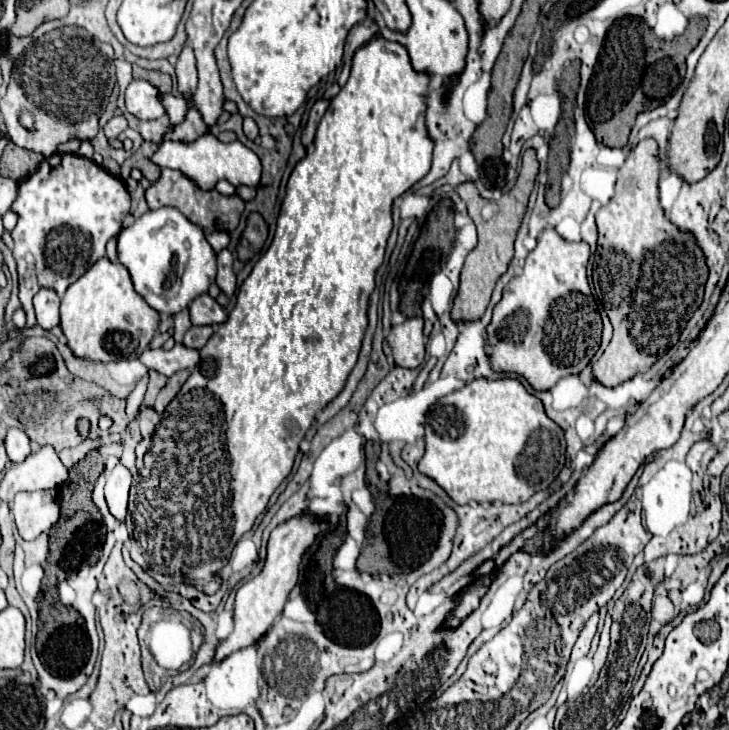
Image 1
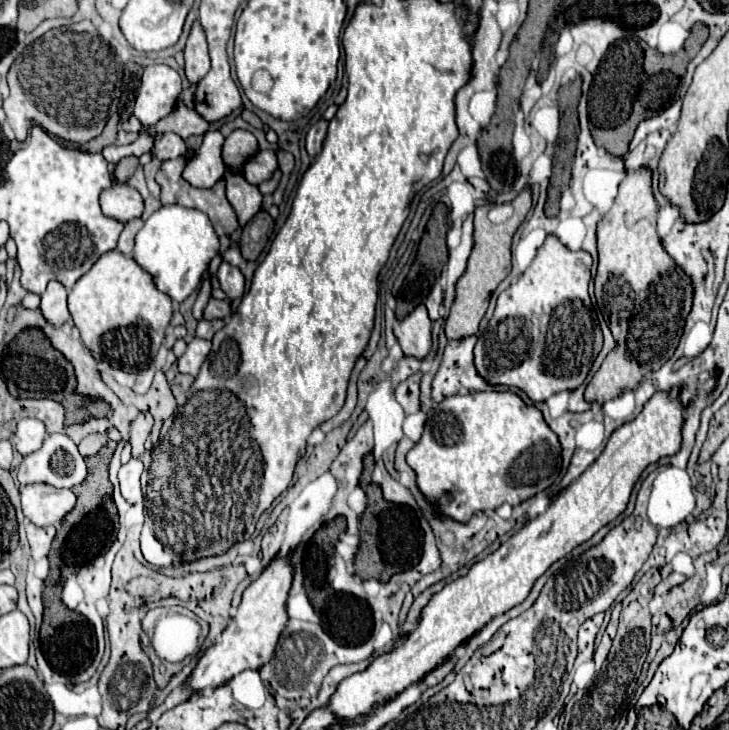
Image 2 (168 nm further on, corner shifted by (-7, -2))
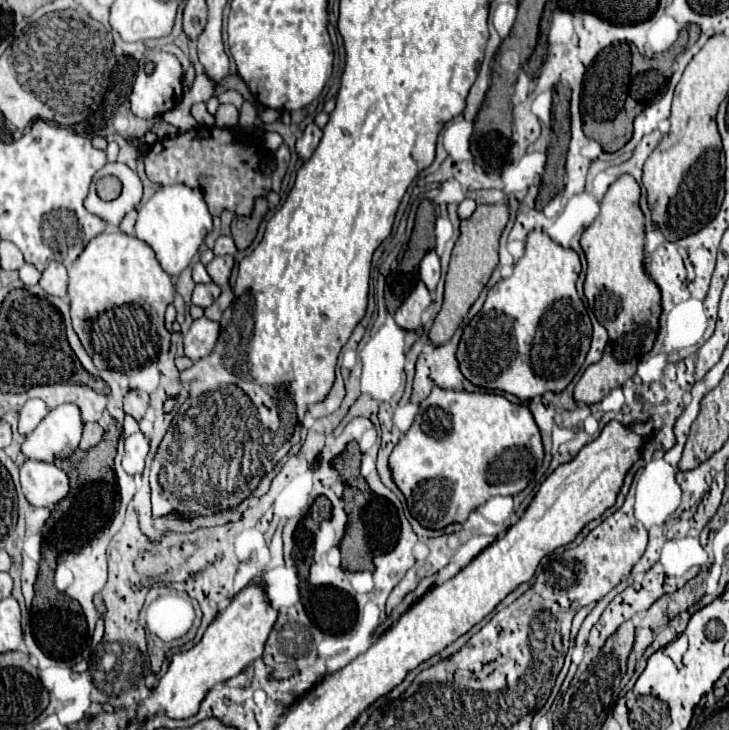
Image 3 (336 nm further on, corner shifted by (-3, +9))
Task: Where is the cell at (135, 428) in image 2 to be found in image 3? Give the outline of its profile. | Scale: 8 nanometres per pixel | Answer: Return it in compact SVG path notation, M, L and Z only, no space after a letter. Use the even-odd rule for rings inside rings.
M127 391L125 397L123 397L125 413L131 415L133 419L137 419L137 421L145 415L147 405L149 405L149 395L143 393L143 391Z

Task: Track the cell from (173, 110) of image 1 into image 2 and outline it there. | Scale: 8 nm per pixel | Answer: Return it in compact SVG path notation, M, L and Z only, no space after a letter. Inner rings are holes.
M165 134L161 136L161 140L155 142L155 150L161 160L169 160L169 158L183 156L187 152L187 146L179 134Z

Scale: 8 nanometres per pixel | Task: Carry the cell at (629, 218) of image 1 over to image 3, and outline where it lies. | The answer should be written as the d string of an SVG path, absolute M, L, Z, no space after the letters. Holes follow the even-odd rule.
M631 175L619 177L601 201L601 213L581 235L581 249L587 259L585 297L597 321L607 329L609 341L599 363L589 365L575 385L577 403L601 403L603 397L635 375L639 359L651 351L661 313L661 293L643 269L643 213L639 209L641 189Z

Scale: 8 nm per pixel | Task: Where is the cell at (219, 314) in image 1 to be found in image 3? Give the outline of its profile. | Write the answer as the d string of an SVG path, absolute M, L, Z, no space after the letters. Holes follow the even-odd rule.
M205 283L205 285L195 285L193 289L193 295L191 295L191 303L201 307L201 309L207 309L221 293L221 287L215 285L215 283Z

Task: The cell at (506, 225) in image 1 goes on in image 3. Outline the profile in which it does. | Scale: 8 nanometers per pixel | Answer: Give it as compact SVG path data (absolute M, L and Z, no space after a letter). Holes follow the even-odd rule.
M479 205L471 219L461 221L461 235L453 247L449 271L445 277L445 301L429 331L429 341L433 345L443 345L453 337L455 329L463 323L467 311L471 309L471 305L477 301L479 293L487 285L493 269L497 267L499 237L507 221L509 221L507 205Z

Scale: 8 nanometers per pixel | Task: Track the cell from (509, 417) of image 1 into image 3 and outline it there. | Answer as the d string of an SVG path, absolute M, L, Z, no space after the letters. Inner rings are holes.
M435 387L431 391L431 395L419 403L419 411L415 415L415 421L411 425L411 429L407 433L401 435L399 443L395 445L395 449L389 455L389 469L391 469L391 477L395 481L395 485L399 487L399 491L405 495L407 499L407 507L411 511L411 515L425 527L425 529L443 529L451 523L465 523L469 513L473 509L477 509L479 505L483 505L489 497L495 495L517 495L521 493L529 481L533 479L535 471L541 467L543 463L543 443L541 443L541 433L539 427L531 415L531 411L525 405L513 405L509 403L505 397L501 395L491 395L491 393L467 393L467 391L445 391Z

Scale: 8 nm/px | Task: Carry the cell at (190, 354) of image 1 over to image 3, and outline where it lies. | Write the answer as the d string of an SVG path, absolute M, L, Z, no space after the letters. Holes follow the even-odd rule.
M201 317L193 321L189 333L185 335L185 341L183 341L185 355L193 361L207 357L207 353L211 353L211 349L215 347L217 339L219 339L219 323L207 317Z

